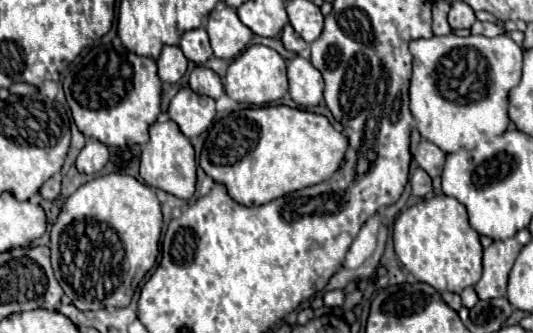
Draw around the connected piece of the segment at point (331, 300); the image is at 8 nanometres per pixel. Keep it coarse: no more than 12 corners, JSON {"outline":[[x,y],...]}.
{"outline":[[343,290],[326,292],[324,305],[329,308],[339,307],[345,300]]}

